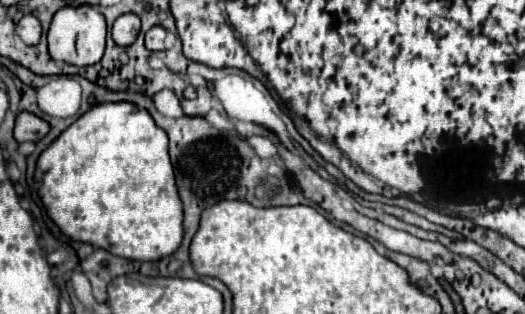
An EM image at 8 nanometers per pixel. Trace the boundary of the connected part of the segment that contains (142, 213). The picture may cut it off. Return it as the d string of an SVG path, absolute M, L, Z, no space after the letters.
M117 102L117 104L95 104L91 106L85 114L81 114L57 140L51 142L51 146L39 156L37 160L37 170L35 170L35 180L41 180L41 200L51 216L51 220L61 228L61 232L65 236L69 236L71 240L77 242L87 242L93 246L99 246L115 256L121 258L129 258L129 260L139 260L139 262L157 262L165 256L171 256L173 252L177 252L177 248L181 246L183 240L183 204L177 192L177 184L175 184L175 176L173 176L173 166L169 160L169 152L167 152L167 136L165 130L161 130L155 120L151 118L151 114L145 108L137 108L131 102Z

